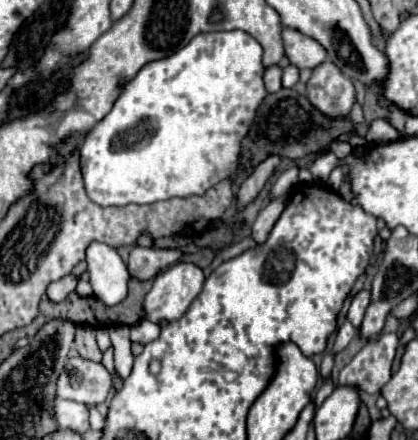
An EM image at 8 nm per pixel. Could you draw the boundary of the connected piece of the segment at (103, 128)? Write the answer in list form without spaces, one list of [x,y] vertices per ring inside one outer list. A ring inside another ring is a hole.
[[[241,29],[229,31],[229,33],[199,33],[197,37],[193,37],[193,41],[189,41],[189,45],[185,45],[185,49],[179,49],[177,53],[171,53],[169,57],[165,57],[165,61],[149,61],[149,65],[145,65],[145,69],[141,69],[141,73],[137,73],[137,77],[133,77],[133,81],[129,81],[119,99],[113,103],[113,109],[91,129],[91,133],[85,137],[85,141],[79,147],[81,153],[81,173],[83,173],[83,181],[85,181],[85,189],[87,195],[91,197],[91,201],[95,201],[97,205],[103,207],[123,207],[123,205],[147,205],[147,203],[155,203],[155,201],[165,201],[165,199],[173,199],[173,197],[191,197],[191,195],[205,195],[213,185],[217,185],[223,179],[231,179],[233,177],[233,169],[237,169],[237,153],[241,153],[241,137],[245,137],[245,133],[249,133],[249,129],[253,127],[257,109],[261,105],[261,101],[267,97],[267,89],[263,83],[263,73],[265,73],[265,65],[261,61],[263,57],[263,49],[261,45],[257,45],[257,41],[253,41],[253,37]],[[141,119],[147,119],[151,135],[131,147],[123,147],[119,149],[115,143],[117,135],[123,131],[129,131],[133,127],[137,127],[141,123]]]

